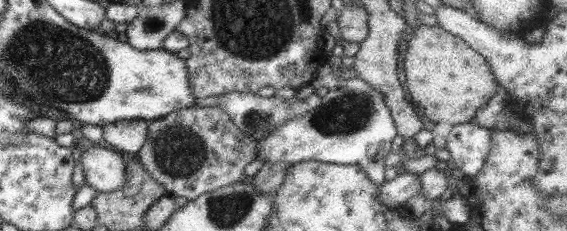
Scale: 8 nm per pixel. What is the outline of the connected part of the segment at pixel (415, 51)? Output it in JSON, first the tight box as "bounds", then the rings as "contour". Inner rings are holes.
{"bounds":[403,25,499,125],"contour":[[[420,25],[419,27],[415,28],[413,32],[410,33],[408,36],[409,40],[407,40],[407,48],[405,50],[405,56],[403,58],[403,70],[405,72],[405,88],[409,91],[409,94],[411,95],[411,103],[414,107],[420,112],[420,115],[422,118],[429,119],[430,122],[437,123],[439,121],[448,121],[449,124],[456,125],[456,124],[463,124],[464,122],[467,122],[471,120],[474,116],[474,112],[477,109],[480,109],[493,94],[495,94],[495,90],[497,86],[499,85],[496,80],[494,79],[494,76],[492,75],[492,72],[490,71],[489,65],[486,63],[486,60],[480,55],[477,54],[474,50],[471,50],[467,44],[465,44],[465,41],[462,41],[460,38],[457,38],[456,36],[453,36],[452,34],[449,34],[448,32],[445,32],[439,25]]]}

